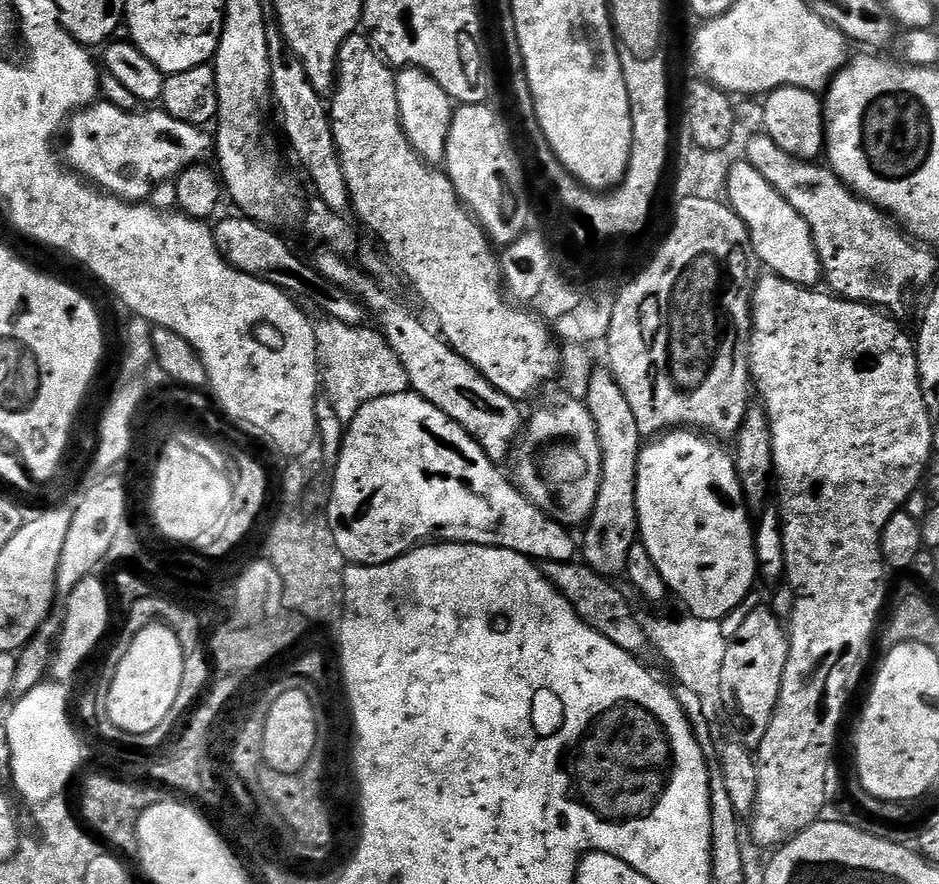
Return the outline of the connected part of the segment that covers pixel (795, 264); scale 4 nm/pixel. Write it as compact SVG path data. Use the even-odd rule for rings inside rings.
M733 163L728 169L727 203L742 218L752 239L755 259L765 264L769 273L778 275L791 284L816 286L821 283L820 259L808 223L786 202L782 193L766 180L753 164Z

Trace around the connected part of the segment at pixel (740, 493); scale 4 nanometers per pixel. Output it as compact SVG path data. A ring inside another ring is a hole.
M668 430L663 434L657 435L655 438L649 439L640 449L638 474L636 475L636 509L638 510L638 522L640 523L638 540L639 543L646 546L650 558L654 558L654 566L658 566L665 584L668 585L669 593L673 597L676 595L688 607L685 609L691 615L697 616L700 619L723 621L728 613L745 603L743 600L747 598L748 591L752 588L752 583L758 580L754 520L753 517L748 517L750 509L748 503L744 501L744 491L738 482L738 470L732 461L732 452L729 449L724 449L720 444L712 444L713 437L711 435L703 434L704 436L699 436L696 432L672 431L676 430Z

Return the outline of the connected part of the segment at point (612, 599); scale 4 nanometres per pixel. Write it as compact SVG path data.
M570 560L543 561L542 571L550 583L570 602L570 606L595 632L601 632L614 646L626 650L631 656L643 657L650 645L646 634L637 620L637 613L632 613L632 604L615 588L613 581L607 576L598 574L589 564Z

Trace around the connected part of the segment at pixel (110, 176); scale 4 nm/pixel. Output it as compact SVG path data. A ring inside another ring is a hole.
M101 99L73 111L66 124L67 163L83 177L91 178L106 192L123 200L136 202L151 197L155 185L183 172L210 148L209 133L207 136L199 123L180 119L163 107L156 107L153 112L127 112L127 107Z

